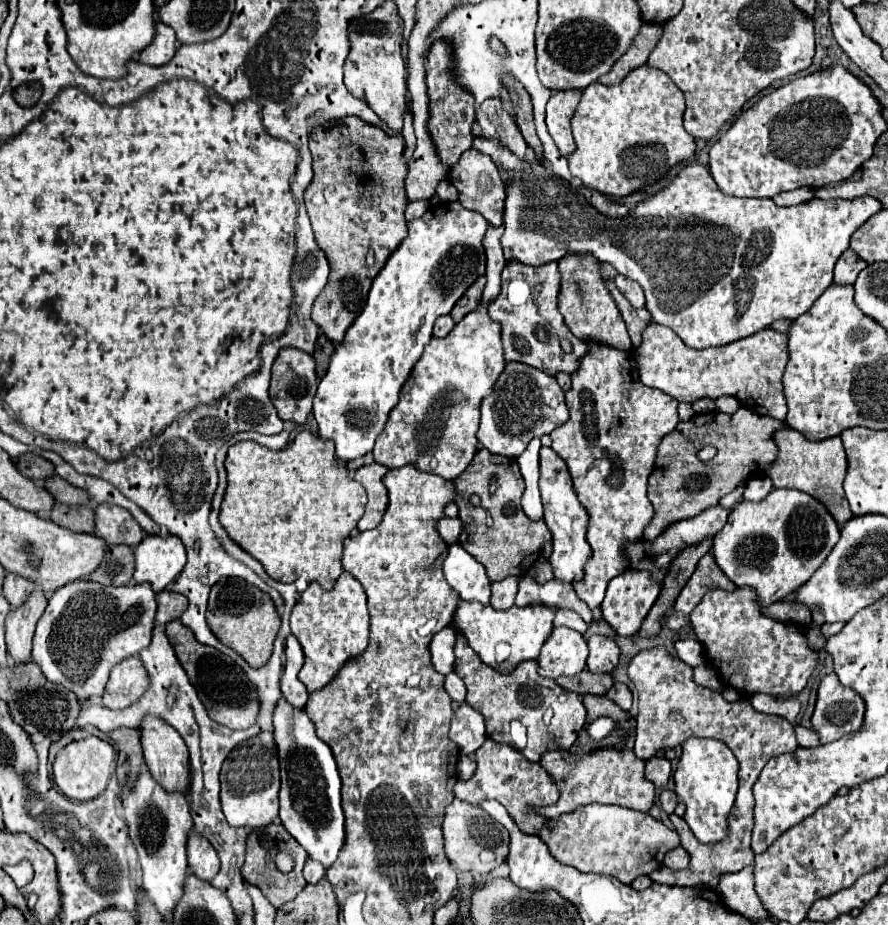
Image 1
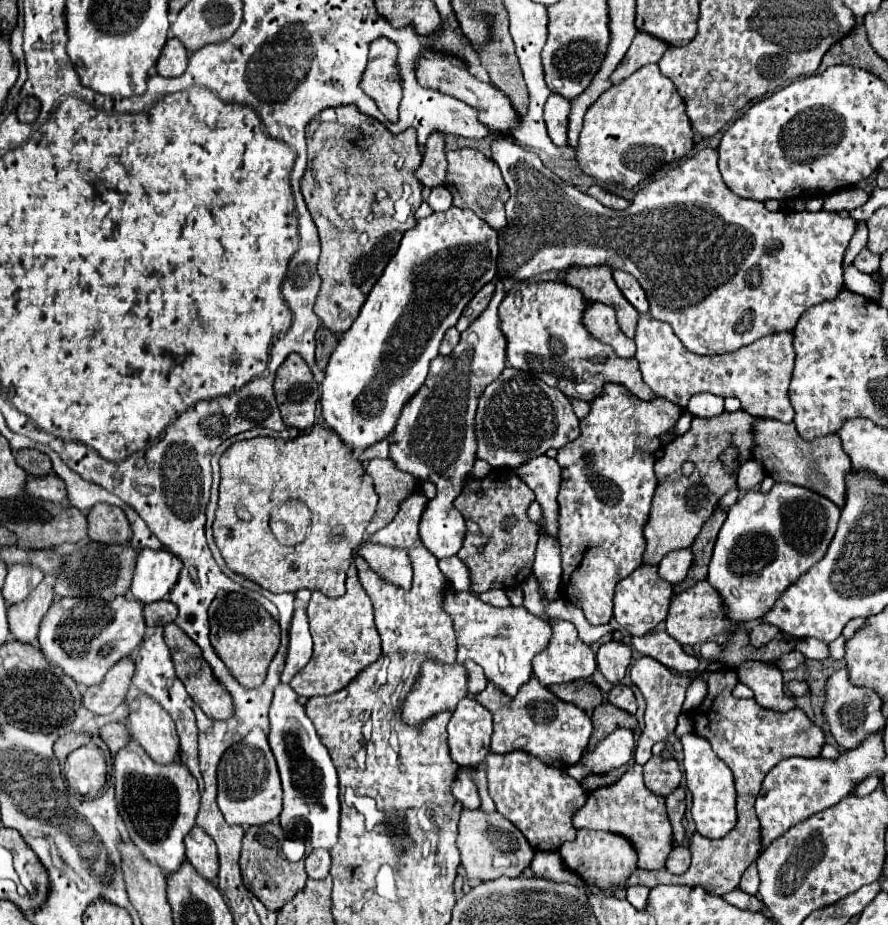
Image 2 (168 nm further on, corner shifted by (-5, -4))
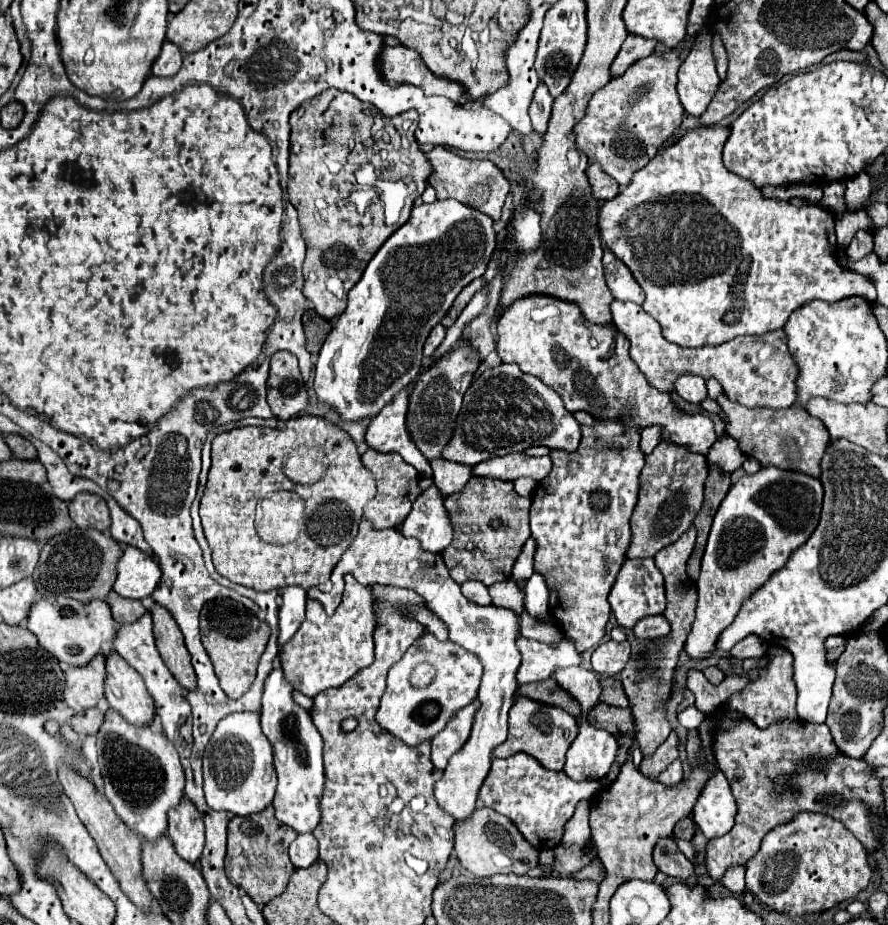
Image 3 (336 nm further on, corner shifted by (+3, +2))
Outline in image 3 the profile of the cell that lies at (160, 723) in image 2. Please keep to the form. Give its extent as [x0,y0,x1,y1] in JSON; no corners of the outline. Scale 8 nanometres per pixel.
[105,651,155,725]

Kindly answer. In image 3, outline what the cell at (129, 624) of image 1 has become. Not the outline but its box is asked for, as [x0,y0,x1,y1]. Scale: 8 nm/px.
[27,597,117,665]

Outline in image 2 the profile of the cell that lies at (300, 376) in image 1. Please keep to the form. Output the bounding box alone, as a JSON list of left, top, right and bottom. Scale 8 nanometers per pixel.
[275,353,319,429]

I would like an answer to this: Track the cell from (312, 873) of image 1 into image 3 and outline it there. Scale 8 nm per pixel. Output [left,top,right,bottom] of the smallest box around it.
[289,833,319,867]

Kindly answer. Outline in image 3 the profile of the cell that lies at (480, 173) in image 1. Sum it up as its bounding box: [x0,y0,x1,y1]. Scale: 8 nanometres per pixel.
[427,147,511,221]

